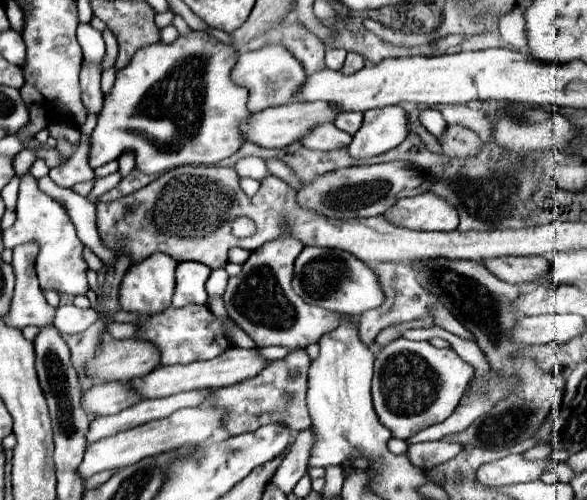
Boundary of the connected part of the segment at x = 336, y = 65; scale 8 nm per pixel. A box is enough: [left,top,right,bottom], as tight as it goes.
[325,49,347,69]

